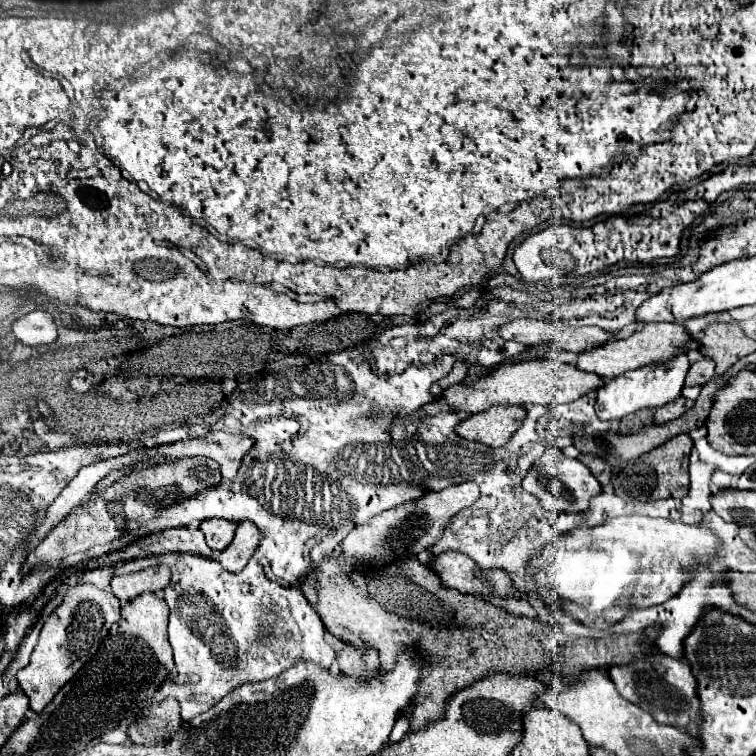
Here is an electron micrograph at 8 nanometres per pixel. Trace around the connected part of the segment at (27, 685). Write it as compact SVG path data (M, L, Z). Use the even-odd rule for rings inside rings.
M82 583L76 587L70 587L64 595L62 605L46 619L38 645L30 657L30 665L20 669L16 673L16 679L22 687L22 691L30 699L30 709L34 713L40 713L52 697L96 655L100 649L100 643L108 637L108 631L112 623L120 621L120 601L110 593L96 585Z

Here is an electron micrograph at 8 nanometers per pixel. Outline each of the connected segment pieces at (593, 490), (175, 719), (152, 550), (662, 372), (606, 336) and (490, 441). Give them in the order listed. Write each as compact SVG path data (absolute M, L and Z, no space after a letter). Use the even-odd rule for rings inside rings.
M550 447L546 455L536 461L536 465L524 477L522 487L524 491L532 493L542 503L542 507L550 511L564 511L570 515L578 515L584 509L588 509L590 499L602 493L598 479L588 471L588 467L582 465L578 459L568 459L564 451L556 447Z
M166 699L152 707L146 715L138 717L128 727L128 737L134 745L156 745L168 743L172 735L182 727L180 705L176 699Z
M166 529L154 535L148 535L142 543L142 557L144 555L162 555L162 553L192 553L202 557L212 557L212 549L208 547L204 533L200 529Z
M678 355L676 359L672 359L666 365L626 371L624 375L620 375L616 379L606 381L606 385L598 389L596 415L602 421L614 421L614 419L622 419L622 417L630 415L630 413L636 413L636 411L642 411L642 409L658 409L658 407L662 407L666 403L672 403L674 399L680 397L688 367L690 367L688 357Z
M514 319L506 323L500 337L514 339L524 345L554 343L556 347L572 353L584 353L594 347L602 347L614 339L612 333L600 327L568 327L560 321L536 321L536 319Z
M496 405L488 411L476 413L468 419L464 419L456 433L464 439L480 441L490 447L504 445L512 433L520 427L520 423L526 419L526 409L520 405Z

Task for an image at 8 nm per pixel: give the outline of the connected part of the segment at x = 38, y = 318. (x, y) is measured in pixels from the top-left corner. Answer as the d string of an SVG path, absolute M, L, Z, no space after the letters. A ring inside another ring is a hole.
M32 311L14 321L12 331L18 341L26 345L48 345L58 337L54 317L48 311Z

